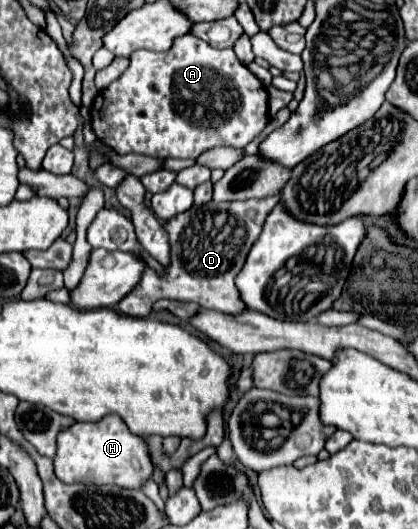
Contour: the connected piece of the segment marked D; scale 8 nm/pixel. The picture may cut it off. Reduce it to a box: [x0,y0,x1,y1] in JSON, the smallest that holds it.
[117,194,279,316]

